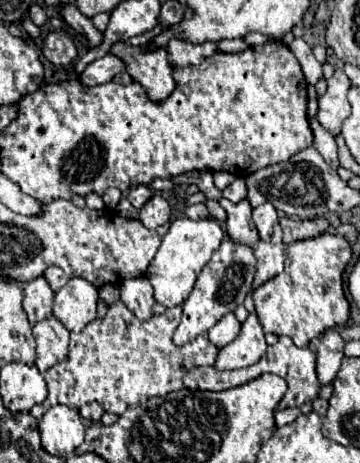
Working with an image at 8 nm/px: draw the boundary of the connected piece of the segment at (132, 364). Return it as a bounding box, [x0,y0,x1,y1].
[44,301,218,415]

